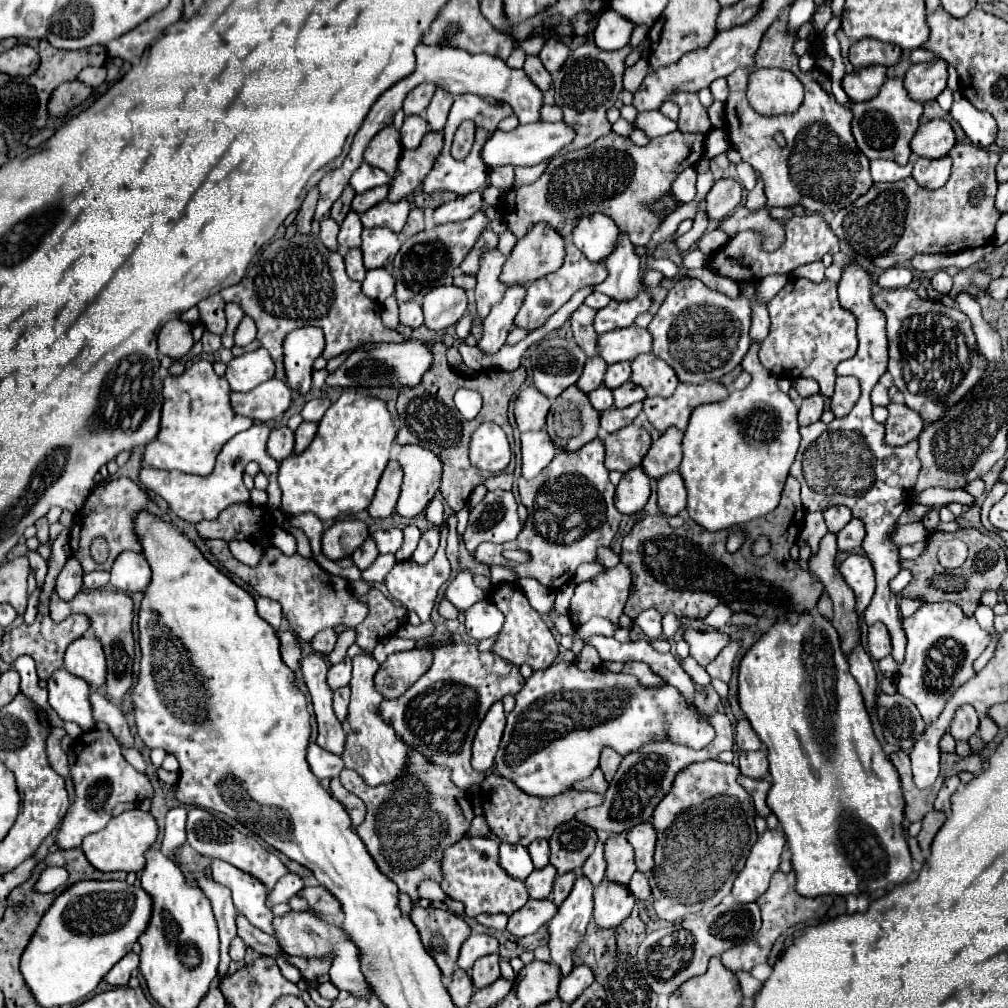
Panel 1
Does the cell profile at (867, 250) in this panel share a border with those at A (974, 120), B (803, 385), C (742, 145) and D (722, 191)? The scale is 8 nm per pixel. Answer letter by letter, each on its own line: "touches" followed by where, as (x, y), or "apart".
A: touches (977, 145)
B: apart
C: touches (853, 202)
D: apart

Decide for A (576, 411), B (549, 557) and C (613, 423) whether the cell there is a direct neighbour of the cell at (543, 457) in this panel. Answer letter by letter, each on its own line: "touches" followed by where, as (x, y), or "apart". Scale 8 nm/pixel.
A: touches (550, 439)
B: touches (542, 469)
C: apart

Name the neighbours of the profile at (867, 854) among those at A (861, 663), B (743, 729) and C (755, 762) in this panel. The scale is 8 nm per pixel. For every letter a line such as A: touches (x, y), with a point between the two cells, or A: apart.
A: touches (857, 682)
B: touches (754, 731)
C: touches (767, 759)

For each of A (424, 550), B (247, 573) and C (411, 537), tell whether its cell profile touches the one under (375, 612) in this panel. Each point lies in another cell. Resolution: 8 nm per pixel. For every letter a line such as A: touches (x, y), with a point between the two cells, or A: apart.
A: apart
B: touches (364, 606)
C: apart

